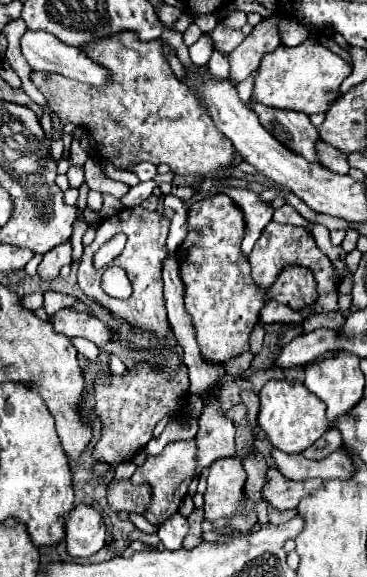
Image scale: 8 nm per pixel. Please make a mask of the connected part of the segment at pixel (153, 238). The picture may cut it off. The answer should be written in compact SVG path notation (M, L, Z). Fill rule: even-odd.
M134 207L134 209L122 209L120 213L112 215L112 219L104 219L96 231L96 239L84 247L84 257L78 269L78 287L82 289L82 293L92 299L94 303L98 303L100 307L104 307L114 319L142 329L158 339L164 339L170 335L170 323L166 317L166 305L164 305L164 295L162 295L162 263L166 257L174 255L168 247L166 247L166 239L170 233L170 219L160 215L158 211L148 211L144 207ZM124 233L128 237L124 251L112 261L112 265L122 267L132 283L132 295L126 301L114 299L110 295L106 295L100 287L100 279L104 269L96 269L92 263L94 253L106 243L110 241L114 235Z

